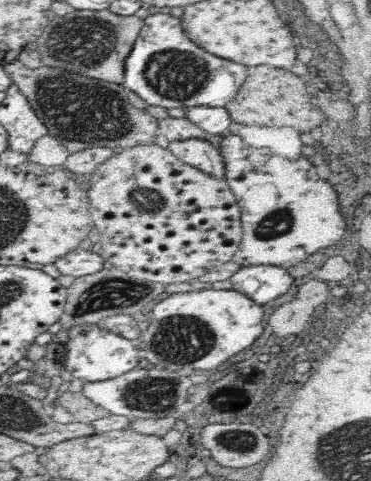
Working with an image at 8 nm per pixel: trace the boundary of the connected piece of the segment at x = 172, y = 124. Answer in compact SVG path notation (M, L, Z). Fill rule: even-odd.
M172 116L158 123L158 133L161 133L169 141L187 141L187 139L202 139L208 141L213 147L220 148L221 135L211 134L197 127L195 123L185 119L173 119Z

